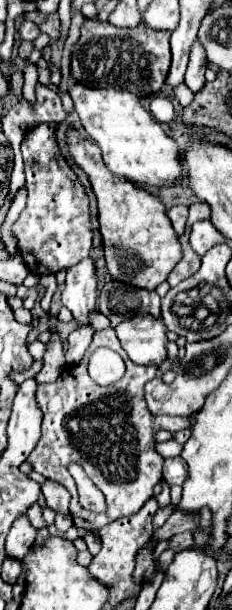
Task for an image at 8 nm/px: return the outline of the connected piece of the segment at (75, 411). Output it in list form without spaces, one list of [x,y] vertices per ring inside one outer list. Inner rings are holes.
[[[114,328],[94,332],[94,340],[88,346],[80,364],[66,368],[56,382],[38,384],[36,402],[44,414],[42,420],[42,438],[28,456],[28,462],[34,470],[48,480],[56,480],[64,484],[70,492],[70,514],[78,528],[98,530],[118,518],[134,516],[150,498],[154,486],[162,480],[162,462],[164,458],[154,450],[154,432],[170,430],[178,432],[182,428],[190,428],[194,418],[170,418],[170,416],[152,416],[144,402],[144,384],[156,376],[154,366],[138,366],[134,364],[122,350]],[[96,348],[110,348],[118,352],[126,362],[126,374],[122,382],[112,386],[98,386],[86,372],[88,358]],[[68,462],[82,464],[88,478],[96,484],[96,488],[106,498],[106,510],[100,514],[88,512],[80,508],[76,500],[76,492],[72,488],[72,476],[68,474]]]

